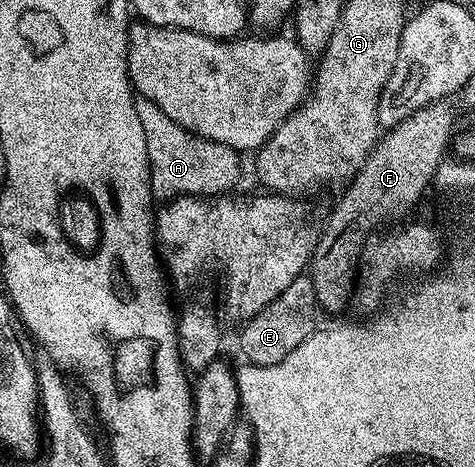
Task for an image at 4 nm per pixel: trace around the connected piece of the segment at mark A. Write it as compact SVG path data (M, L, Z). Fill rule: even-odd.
M136 95L134 100L147 143L149 181L156 201L168 202L180 196L209 198L233 189L241 172L241 158L233 148L194 136L167 117L149 98Z

